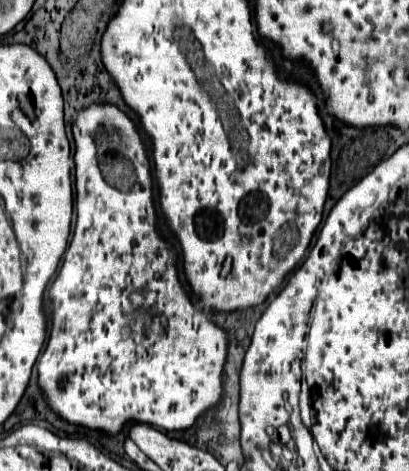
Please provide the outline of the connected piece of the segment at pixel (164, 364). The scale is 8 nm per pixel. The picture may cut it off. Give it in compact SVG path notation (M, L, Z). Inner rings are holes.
M91 104L75 116L73 138L77 140L77 226L63 266L49 288L53 314L49 338L37 364L39 386L49 406L71 424L107 434L121 432L127 422L185 430L221 402L227 334L195 308L179 284L179 253L170 240L159 236L155 226L160 219L153 206L152 163L137 124L113 104ZM83 224L99 226L89 244L83 244Z

